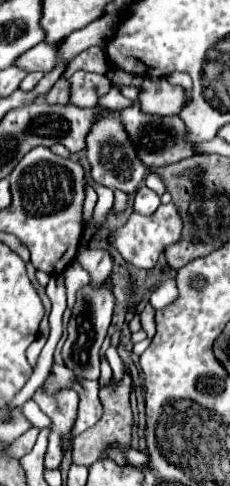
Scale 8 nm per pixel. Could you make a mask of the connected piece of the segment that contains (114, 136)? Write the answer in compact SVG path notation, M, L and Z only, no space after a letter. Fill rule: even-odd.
M117 115L111 117L99 117L93 123L93 129L87 135L87 159L91 163L91 177L95 183L105 185L109 189L119 189L127 195L133 195L139 185L145 181L147 169L145 165L137 159L133 143L127 139L127 133L117 119Z

